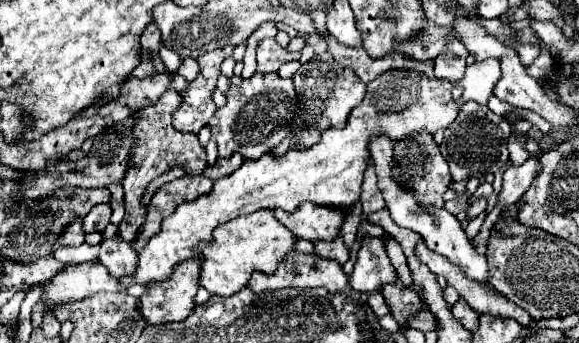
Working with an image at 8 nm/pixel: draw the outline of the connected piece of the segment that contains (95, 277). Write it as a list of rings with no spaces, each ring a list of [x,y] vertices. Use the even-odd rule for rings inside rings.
[[[497,58],[491,60],[483,60],[483,62],[475,62],[471,66],[467,66],[467,72],[463,76],[463,80],[451,82],[447,78],[427,78],[423,72],[417,70],[389,70],[381,76],[377,76],[373,82],[367,84],[367,92],[365,98],[359,106],[355,106],[351,110],[351,116],[345,124],[345,128],[327,128],[323,130],[321,138],[317,144],[309,146],[309,148],[289,148],[283,156],[277,156],[273,152],[263,154],[257,160],[245,160],[233,174],[215,180],[213,190],[207,196],[199,196],[193,202],[183,202],[171,216],[167,216],[161,222],[161,232],[155,234],[153,238],[149,238],[149,242],[145,244],[145,248],[141,252],[137,252],[139,264],[135,268],[135,276],[123,276],[123,278],[115,278],[107,272],[107,268],[103,268],[103,264],[99,264],[97,260],[93,262],[85,262],[85,264],[77,264],[77,266],[67,266],[63,268],[53,280],[47,280],[41,286],[41,304],[45,308],[45,312],[51,310],[51,306],[55,304],[67,304],[67,302],[75,302],[75,300],[85,300],[87,296],[93,296],[97,292],[127,292],[127,288],[131,284],[149,284],[149,282],[163,282],[169,280],[169,276],[173,274],[175,266],[181,264],[183,260],[189,258],[199,258],[199,244],[211,244],[213,240],[213,230],[219,224],[225,224],[241,214],[251,214],[259,208],[281,208],[287,212],[295,212],[303,202],[313,202],[317,206],[339,206],[339,208],[349,208],[351,204],[355,204],[361,196],[361,182],[363,182],[363,172],[369,166],[369,152],[367,152],[367,144],[371,142],[371,136],[389,136],[391,142],[399,142],[405,140],[413,134],[419,132],[429,132],[435,134],[437,130],[445,130],[459,114],[459,108],[463,102],[479,102],[479,104],[487,104],[489,96],[493,94],[495,84],[499,82],[501,76],[501,64]],[[451,84],[459,84],[463,88],[463,94],[453,100],[451,94]]]

